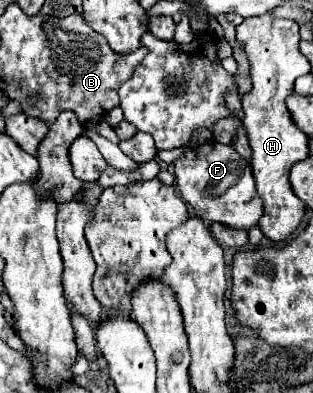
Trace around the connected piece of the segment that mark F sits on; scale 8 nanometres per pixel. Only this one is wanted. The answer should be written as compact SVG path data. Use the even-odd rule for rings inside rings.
M212 142L186 150L174 162L174 176L180 196L206 222L222 222L232 228L248 230L258 224L262 216L262 200L256 194L254 176L248 160L244 160L234 146Z

